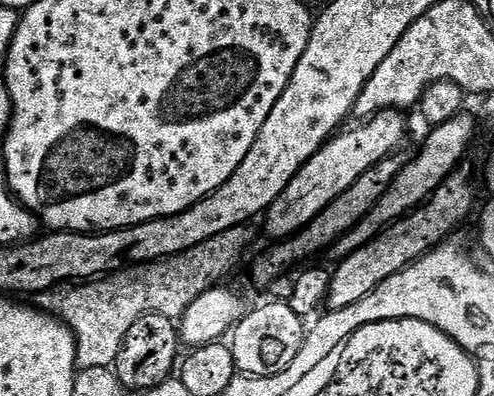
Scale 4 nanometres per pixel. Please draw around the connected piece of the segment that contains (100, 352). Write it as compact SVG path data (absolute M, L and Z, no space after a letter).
M246 226L225 229L225 233L217 233L217 237L209 237L209 241L201 241L201 245L193 245L193 249L185 249L157 263L140 263L106 277L96 278L94 281L83 281L78 285L60 285L50 291L40 291L37 296L38 306L71 328L77 345L75 362L80 368L111 367L129 329L133 329L133 325L142 315L161 313L170 319L182 320L189 305L193 305L193 301L197 301L201 293L226 280L223 278L242 261L243 254L251 243L251 235L247 230Z

